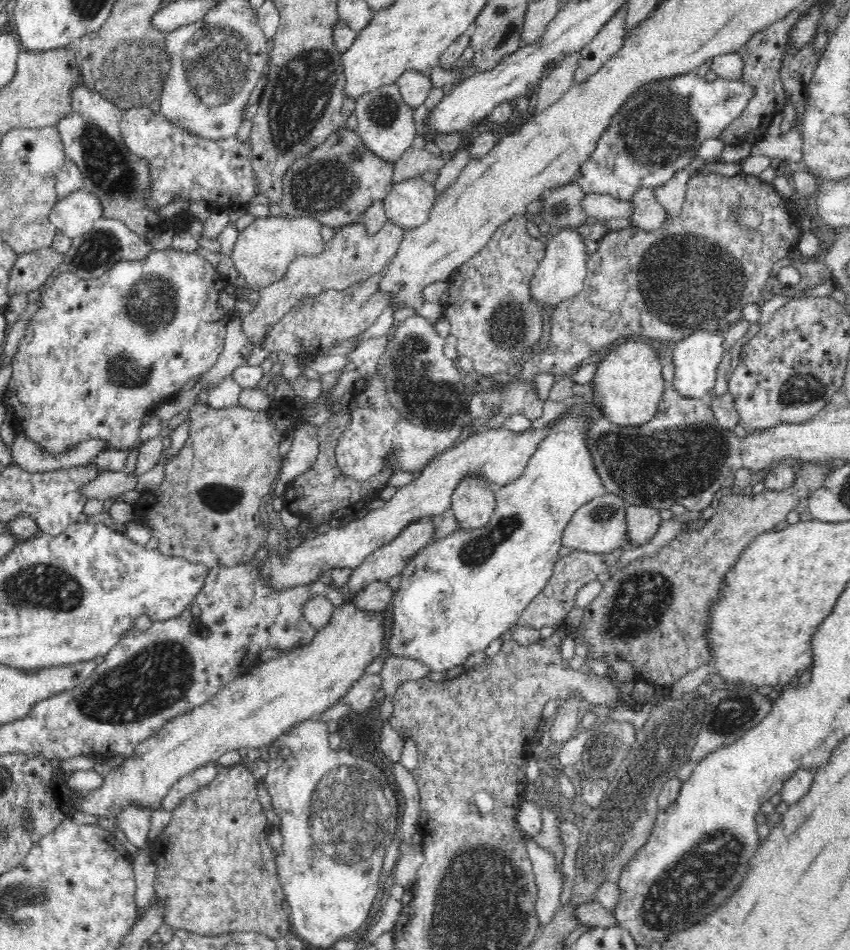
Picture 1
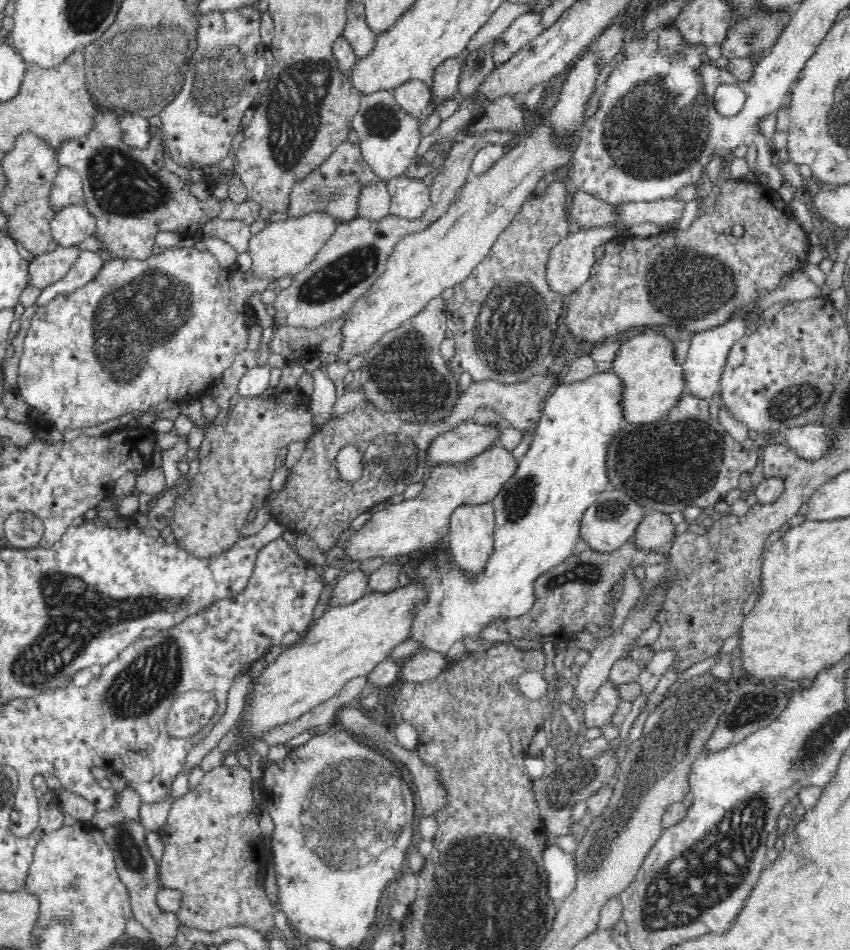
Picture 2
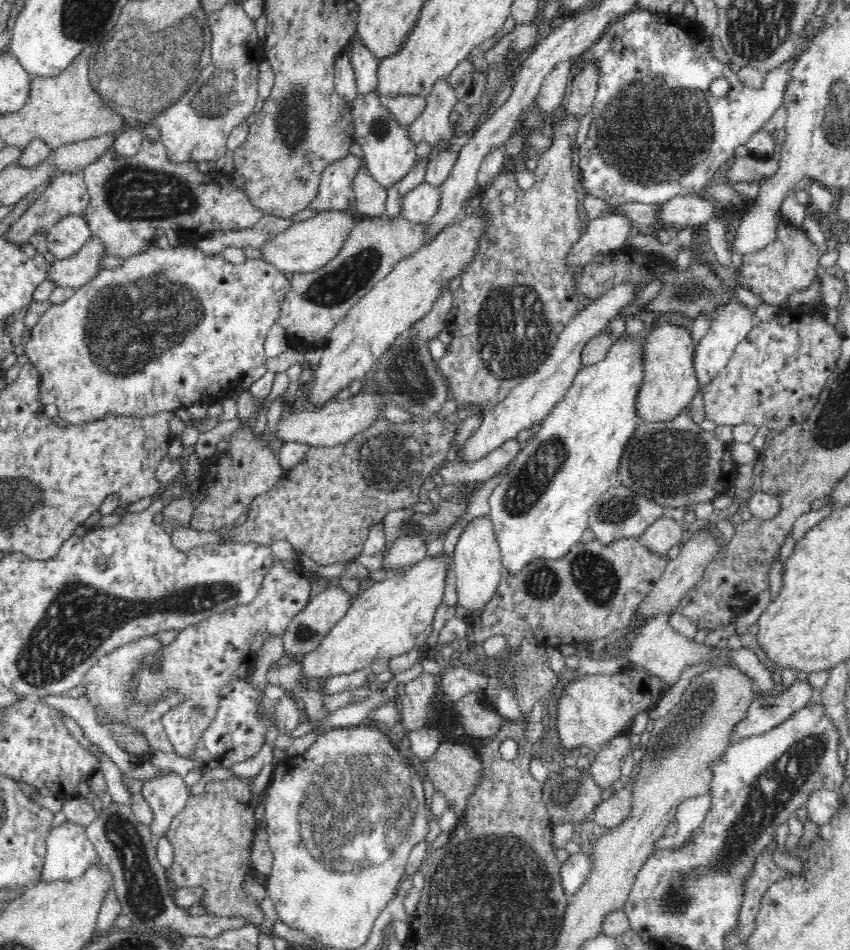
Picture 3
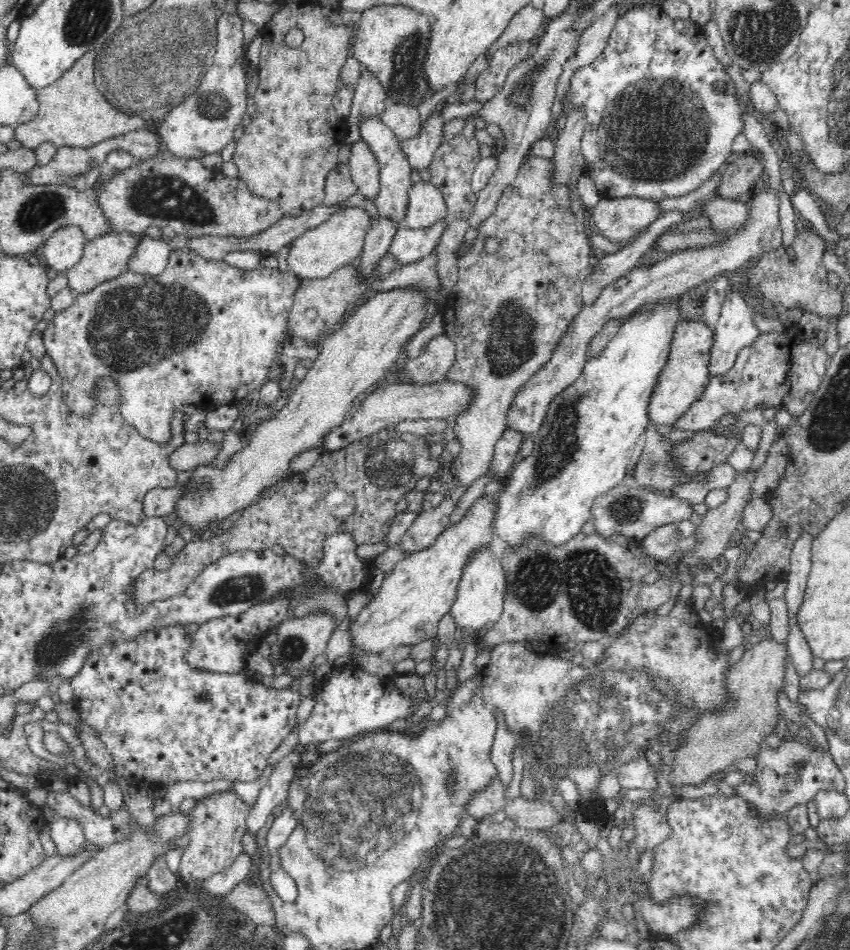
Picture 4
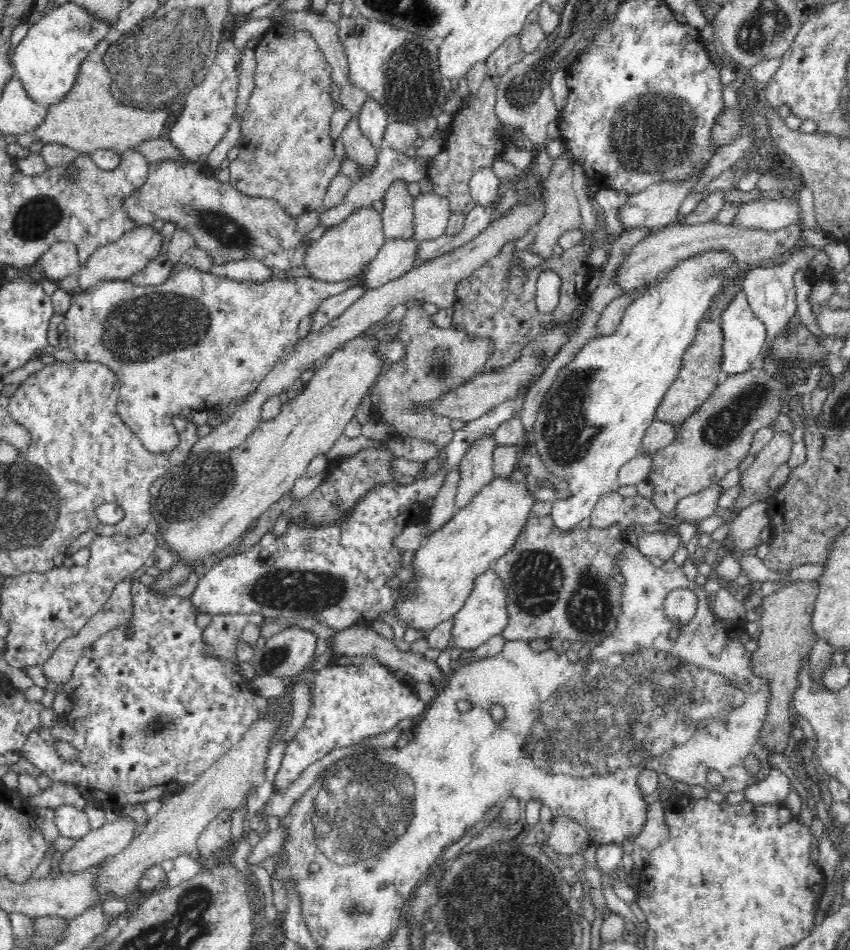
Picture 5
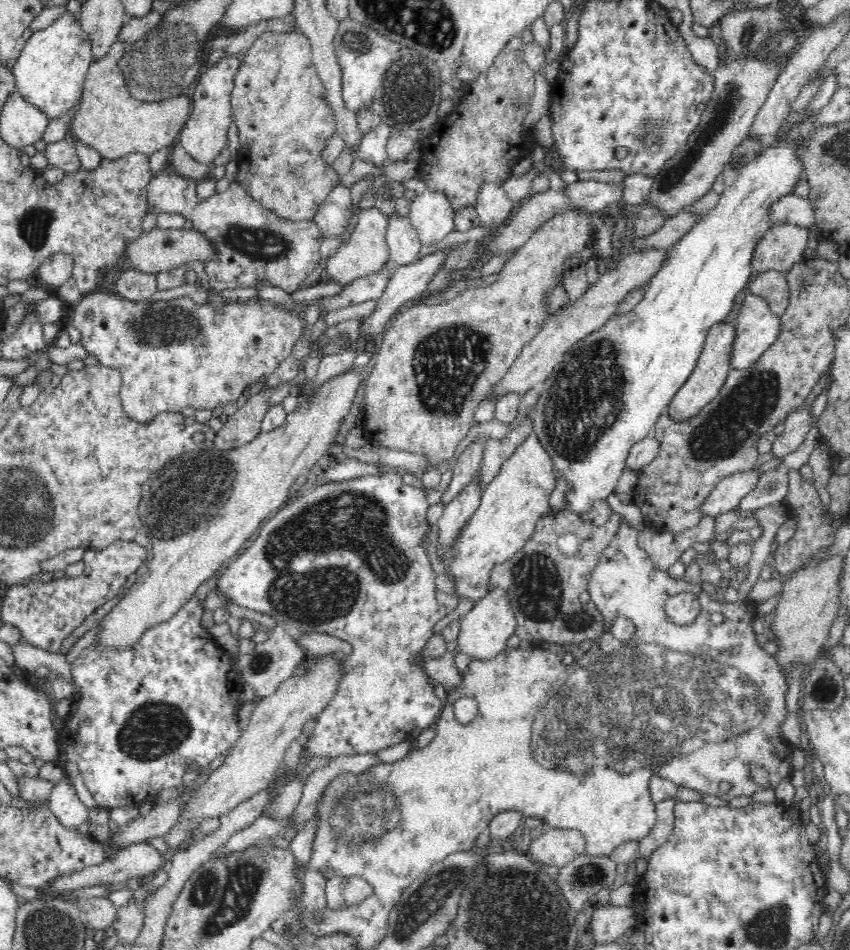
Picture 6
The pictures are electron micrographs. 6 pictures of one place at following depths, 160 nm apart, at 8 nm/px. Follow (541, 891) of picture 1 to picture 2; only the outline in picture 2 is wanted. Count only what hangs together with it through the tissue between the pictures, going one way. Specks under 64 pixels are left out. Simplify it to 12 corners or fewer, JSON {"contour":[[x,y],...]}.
{"contour":[[546,846],[540,855],[548,898],[557,905],[575,889],[572,853]]}

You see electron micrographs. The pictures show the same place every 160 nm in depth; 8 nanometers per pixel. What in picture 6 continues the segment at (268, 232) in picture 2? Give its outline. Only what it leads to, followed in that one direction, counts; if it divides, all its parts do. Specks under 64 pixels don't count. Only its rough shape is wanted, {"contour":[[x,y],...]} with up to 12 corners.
{"contour":[[361,210],[324,277],[344,285],[384,269],[389,215]]}

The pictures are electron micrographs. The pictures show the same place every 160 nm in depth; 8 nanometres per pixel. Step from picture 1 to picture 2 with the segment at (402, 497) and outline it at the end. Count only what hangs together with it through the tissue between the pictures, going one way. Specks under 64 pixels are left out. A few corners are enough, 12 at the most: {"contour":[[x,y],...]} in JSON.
{"contour":[[500,437],[345,533],[342,562],[415,555],[516,474]]}

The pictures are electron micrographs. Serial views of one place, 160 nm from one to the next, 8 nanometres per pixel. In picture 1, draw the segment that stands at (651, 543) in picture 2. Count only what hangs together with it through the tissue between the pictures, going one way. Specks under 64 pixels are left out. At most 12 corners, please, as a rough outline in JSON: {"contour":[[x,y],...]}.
{"contour":[[626,505],[630,545],[646,545],[655,536],[660,510]]}

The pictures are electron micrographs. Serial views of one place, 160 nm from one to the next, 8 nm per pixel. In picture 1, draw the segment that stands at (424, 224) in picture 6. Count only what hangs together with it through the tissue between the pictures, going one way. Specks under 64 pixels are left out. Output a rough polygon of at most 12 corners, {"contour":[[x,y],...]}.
{"contour":[[420,175],[392,184],[381,199],[388,225],[424,224],[438,195]]}

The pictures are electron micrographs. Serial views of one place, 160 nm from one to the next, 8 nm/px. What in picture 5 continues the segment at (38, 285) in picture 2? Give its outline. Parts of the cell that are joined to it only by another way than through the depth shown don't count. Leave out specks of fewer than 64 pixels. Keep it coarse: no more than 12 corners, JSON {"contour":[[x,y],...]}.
{"contour":[[136,226],[79,267],[79,291],[126,281],[155,261],[164,235]]}

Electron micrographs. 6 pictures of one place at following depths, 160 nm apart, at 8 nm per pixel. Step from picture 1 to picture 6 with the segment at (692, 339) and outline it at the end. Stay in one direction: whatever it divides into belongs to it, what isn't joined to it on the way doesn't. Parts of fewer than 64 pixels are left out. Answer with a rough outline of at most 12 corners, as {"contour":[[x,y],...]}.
{"contour":[[745,296],[731,366],[744,370],[772,346],[781,317]]}

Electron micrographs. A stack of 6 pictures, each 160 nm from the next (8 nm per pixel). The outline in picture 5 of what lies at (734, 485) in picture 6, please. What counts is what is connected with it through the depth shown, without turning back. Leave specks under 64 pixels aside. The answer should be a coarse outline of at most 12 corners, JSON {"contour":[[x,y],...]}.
{"contour":[[717,483],[680,500],[675,521],[716,515],[726,490]]}

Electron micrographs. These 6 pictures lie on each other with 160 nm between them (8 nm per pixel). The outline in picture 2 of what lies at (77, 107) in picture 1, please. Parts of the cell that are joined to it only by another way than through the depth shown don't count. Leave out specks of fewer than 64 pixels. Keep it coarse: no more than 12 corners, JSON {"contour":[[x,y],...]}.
{"contour":[[116,112],[57,155],[83,182],[114,258],[148,258],[158,232],[258,220],[246,200],[198,200],[159,138],[124,143]]}

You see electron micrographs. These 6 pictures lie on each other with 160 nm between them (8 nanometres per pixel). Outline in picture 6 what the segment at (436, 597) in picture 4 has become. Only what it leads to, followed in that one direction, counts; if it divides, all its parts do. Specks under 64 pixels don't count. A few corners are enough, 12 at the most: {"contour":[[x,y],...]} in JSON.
{"contour":[[534,433],[504,461],[448,568],[476,604],[491,570],[552,512],[553,460]]}

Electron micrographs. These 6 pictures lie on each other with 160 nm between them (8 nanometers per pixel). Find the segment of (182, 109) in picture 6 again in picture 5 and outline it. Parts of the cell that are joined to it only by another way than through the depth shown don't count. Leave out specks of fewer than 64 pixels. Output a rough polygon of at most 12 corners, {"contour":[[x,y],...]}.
{"contour":[[102,40],[33,132],[90,156],[160,140],[172,109],[113,100]]}

